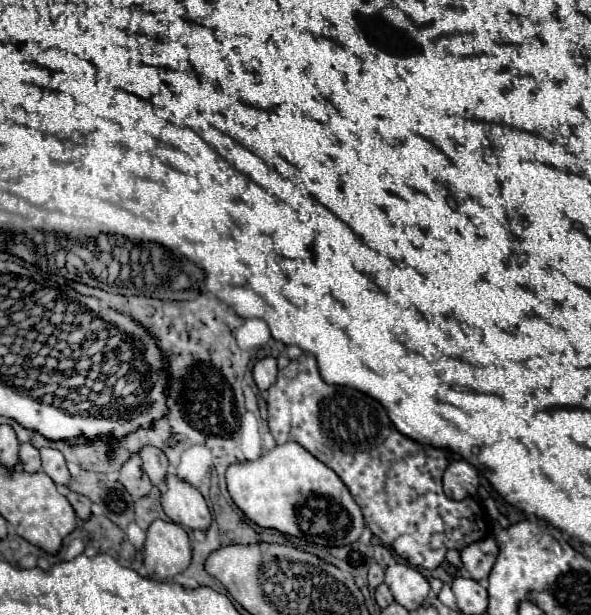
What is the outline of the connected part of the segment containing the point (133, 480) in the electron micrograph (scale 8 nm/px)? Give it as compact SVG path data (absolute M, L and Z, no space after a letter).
M134 455L134 459L130 459L130 463L126 463L126 467L122 467L120 471L120 483L124 485L124 489L134 495L134 497L146 497L152 489L152 483L140 483L144 477L142 471L142 461L138 455Z

